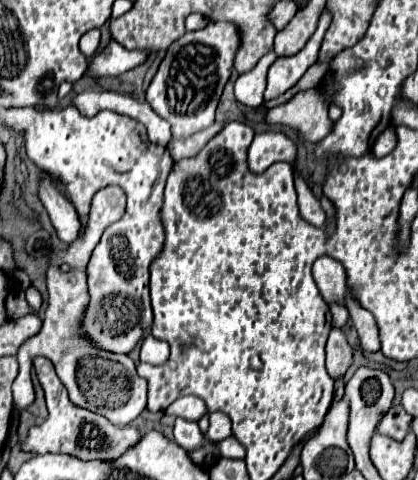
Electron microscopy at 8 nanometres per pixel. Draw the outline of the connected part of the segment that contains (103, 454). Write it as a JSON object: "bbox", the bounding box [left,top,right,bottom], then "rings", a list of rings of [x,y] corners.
{"bbox":[21,357,141,461],"rings":[[[35,357],[33,367],[37,371],[37,379],[45,391],[45,403],[49,409],[49,417],[45,423],[35,425],[27,431],[27,437],[21,441],[21,451],[43,455],[43,453],[65,453],[71,457],[77,457],[81,461],[113,461],[121,457],[121,453],[127,453],[137,441],[141,439],[139,431],[131,425],[127,427],[115,427],[105,417],[91,413],[87,409],[77,409],[69,397],[65,385],[55,375],[53,363],[45,357]]]}

